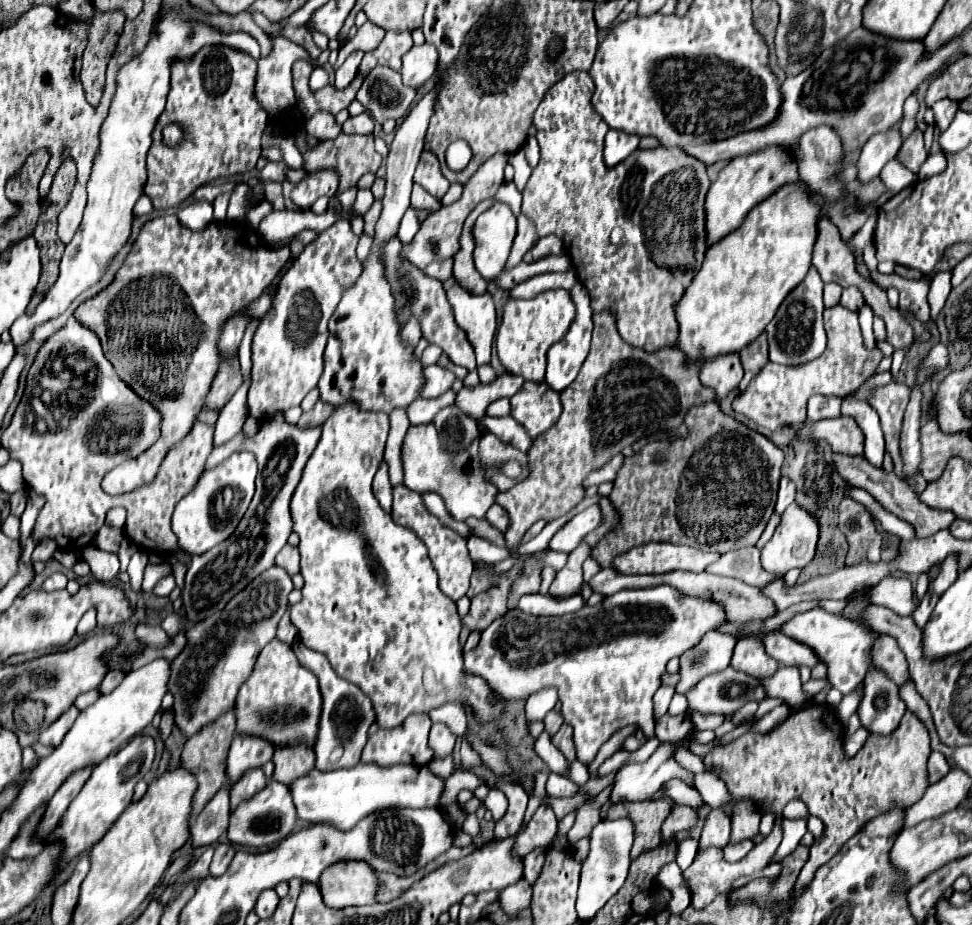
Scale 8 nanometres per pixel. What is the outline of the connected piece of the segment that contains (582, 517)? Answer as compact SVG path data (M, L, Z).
M589 506L583 512L575 514L563 528L559 528L559 532L551 538L549 548L553 550L563 550L563 552L573 552L579 546L579 540L589 534L591 530L595 530L601 524L603 516L601 516L601 506Z

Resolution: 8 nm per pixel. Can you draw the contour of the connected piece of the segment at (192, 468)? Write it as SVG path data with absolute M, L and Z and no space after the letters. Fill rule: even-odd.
M195 422L189 434L175 444L163 458L159 472L153 482L135 488L133 492L119 494L115 496L115 506L127 508L127 524L125 524L125 534L127 538L133 540L135 546L147 552L159 552L159 554L173 554L181 564L189 564L191 556L185 556L181 548L177 548L177 538L173 536L171 530L171 517L176 504L189 494L195 484L199 482L203 470L205 470L205 460L213 452L213 426L207 426L203 422ZM157 514L161 514L161 528L157 528Z

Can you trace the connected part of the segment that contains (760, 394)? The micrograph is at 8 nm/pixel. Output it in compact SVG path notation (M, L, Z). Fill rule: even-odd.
M837 304L825 308L825 330L827 330L827 350L809 364L799 364L797 368L787 368L781 364L769 362L747 386L743 394L733 400L733 410L751 418L759 426L777 430L787 424L797 424L807 416L807 400L813 394L835 394L847 396L857 390L871 374L875 374L883 354L881 350L869 352L863 344L857 312Z

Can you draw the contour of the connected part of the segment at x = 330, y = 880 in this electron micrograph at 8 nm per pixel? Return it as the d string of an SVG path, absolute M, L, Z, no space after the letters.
M343 860L329 866L321 878L321 896L331 908L375 904L379 892L377 870L363 860Z

